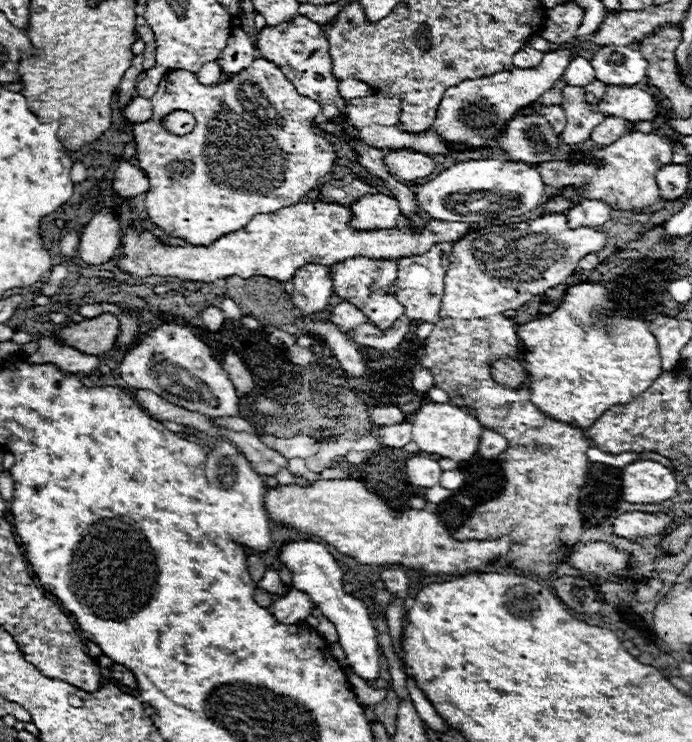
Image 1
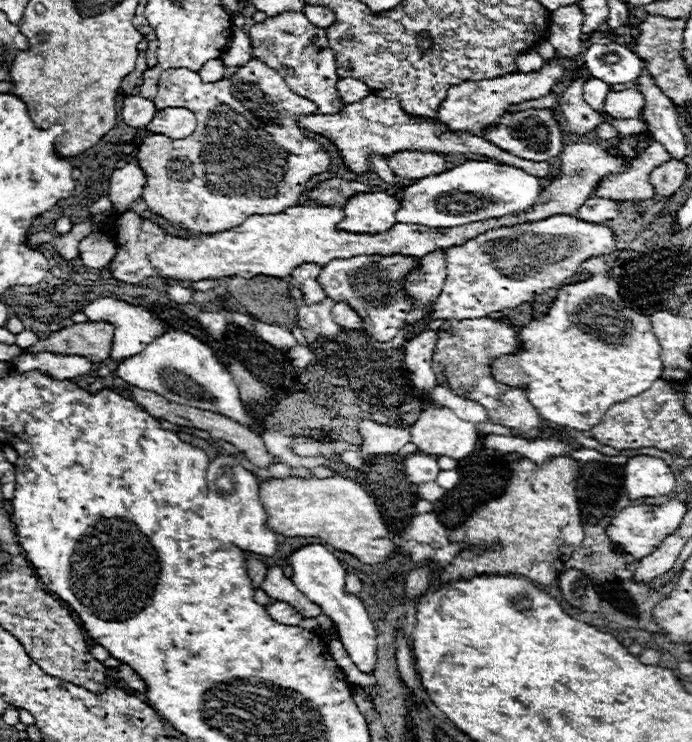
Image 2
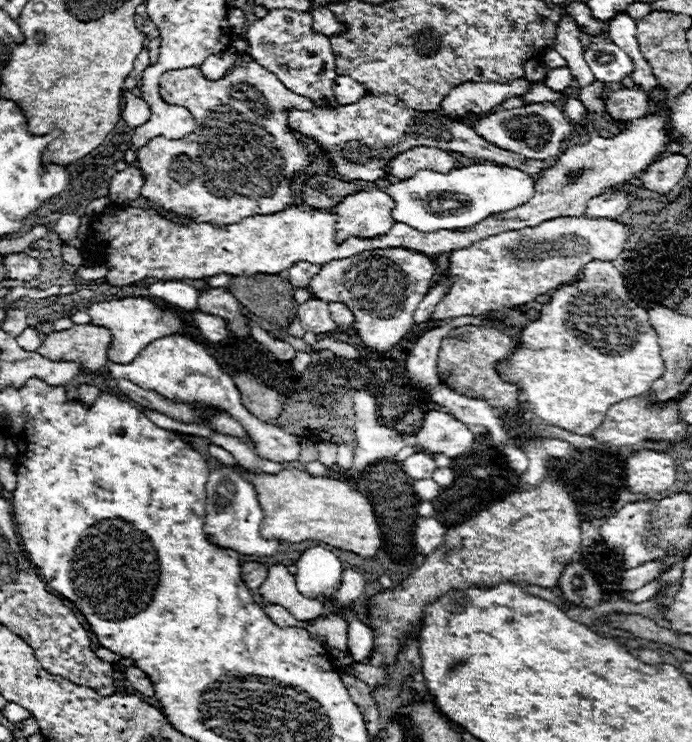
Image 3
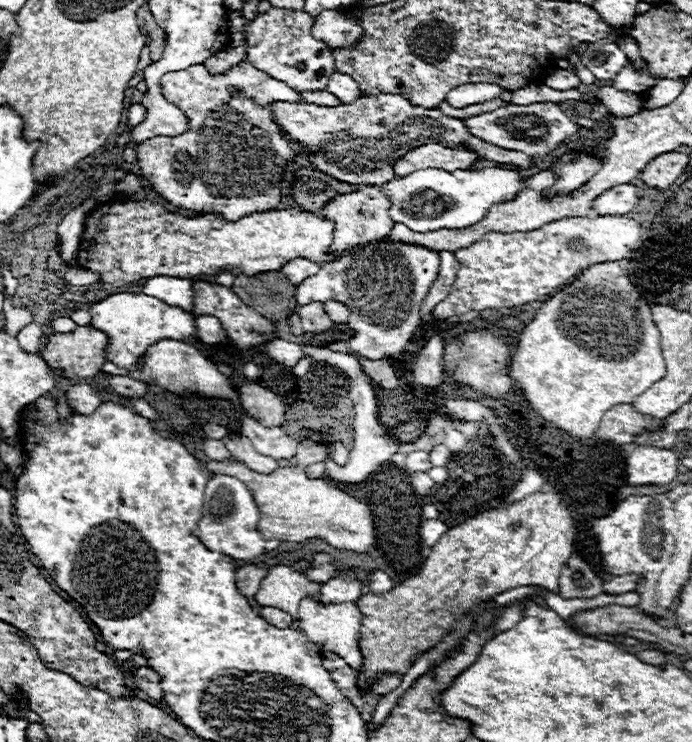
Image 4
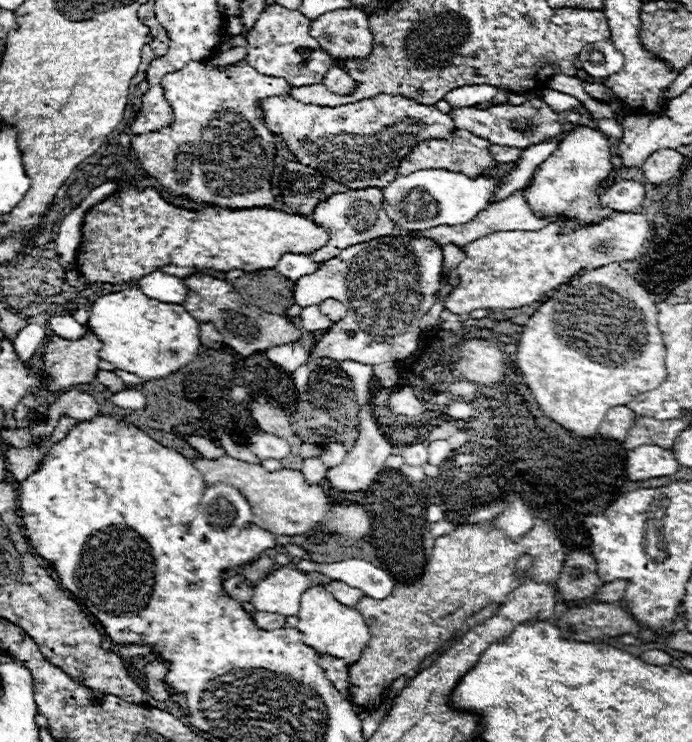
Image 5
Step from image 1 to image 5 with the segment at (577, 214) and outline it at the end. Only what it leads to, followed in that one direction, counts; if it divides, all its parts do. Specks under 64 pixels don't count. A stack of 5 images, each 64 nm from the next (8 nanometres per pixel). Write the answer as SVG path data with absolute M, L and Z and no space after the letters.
M620 180L606 190L602 204L616 212L634 212L646 198L646 188L636 180Z

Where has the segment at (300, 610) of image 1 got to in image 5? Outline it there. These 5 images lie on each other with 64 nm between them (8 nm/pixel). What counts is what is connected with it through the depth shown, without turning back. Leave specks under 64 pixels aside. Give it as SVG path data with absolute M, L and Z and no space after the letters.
M254 612L252 620L262 630L276 630L276 628L284 626L286 616L282 616L282 614L270 614L270 612Z

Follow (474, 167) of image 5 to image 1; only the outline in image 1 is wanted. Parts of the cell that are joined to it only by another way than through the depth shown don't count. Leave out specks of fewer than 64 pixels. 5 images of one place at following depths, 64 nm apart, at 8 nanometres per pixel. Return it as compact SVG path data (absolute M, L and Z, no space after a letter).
M412 150L388 152L384 164L388 166L390 174L394 174L400 180L426 178L436 170L436 162L432 160L432 156L426 156L422 152L412 152Z

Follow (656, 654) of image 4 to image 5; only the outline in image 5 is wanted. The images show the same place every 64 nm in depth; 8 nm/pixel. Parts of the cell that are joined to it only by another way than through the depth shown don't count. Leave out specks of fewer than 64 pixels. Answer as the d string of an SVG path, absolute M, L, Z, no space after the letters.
M648 650L640 658L644 662L648 662L648 664L656 664L656 666L668 666L668 664L672 664L672 656L666 654L664 650Z

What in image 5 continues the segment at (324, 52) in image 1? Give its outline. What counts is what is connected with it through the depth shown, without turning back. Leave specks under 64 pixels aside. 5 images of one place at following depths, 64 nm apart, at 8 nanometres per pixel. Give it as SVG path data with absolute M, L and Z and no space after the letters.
M270 4L258 18L256 26L248 32L248 58L246 62L262 74L284 78L290 86L322 84L322 78L334 62L318 42L308 34L310 18L298 10L288 10L278 4Z

